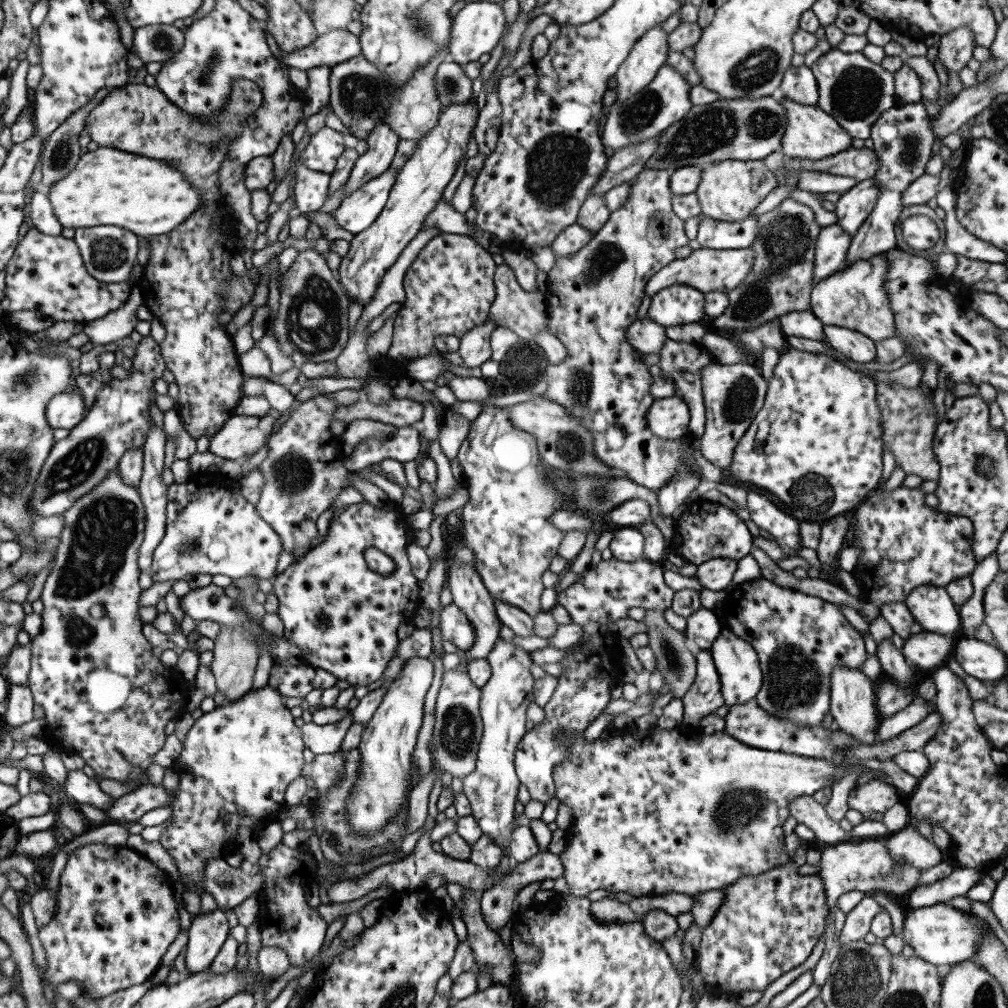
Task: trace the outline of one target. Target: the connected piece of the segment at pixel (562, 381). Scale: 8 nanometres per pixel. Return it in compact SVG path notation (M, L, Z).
M643 169L633 178L629 198L625 200L625 204L620 209L616 209L610 213L608 220L594 235L580 248L577 252L571 256L555 256L553 266L551 270L547 272L546 289L544 291L545 304L548 306L548 330L551 334L555 335L561 342L563 348L565 348L565 358L563 361L557 364L548 365L541 372L540 380L547 383L547 389L543 392L544 398L548 401L554 402L562 406L573 419L577 419L579 424L582 424L592 436L592 447L594 448L595 456L601 459L609 468L614 471L626 475L635 484L644 486L649 490L655 491L664 485L673 475L676 475L676 468L681 464L685 463L690 466L699 476L700 480L711 480L711 482L728 482L727 474L724 474L724 470L713 466L708 460L705 460L700 455L698 447L692 446L692 448L684 448L684 445L679 445L676 441L663 440L657 438L647 428L646 412L650 407L650 404L654 401L652 396L649 396L648 388L649 385L654 381L656 377L653 369L650 369L642 360L642 356L645 356L639 351L635 351L629 343L626 341L626 328L635 319L637 314L637 307L644 296L644 286L651 275L654 275L660 268L663 268L666 264L669 264L675 256L673 250L679 248L679 246L685 246L687 244L687 237L683 231L683 221L679 220L677 216L672 212L670 201L672 198L672 192L668 185L668 178L670 172L659 169Z

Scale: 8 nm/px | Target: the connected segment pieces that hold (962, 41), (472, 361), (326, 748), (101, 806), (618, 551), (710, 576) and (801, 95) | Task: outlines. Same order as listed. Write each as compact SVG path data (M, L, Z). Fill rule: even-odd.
M962 26L944 34L939 39L937 60L945 69L959 73L966 66L967 60L971 60L971 52L974 48L973 35L968 28Z
M486 319L458 338L459 349L456 352L463 360L462 366L475 368L490 358L489 335L497 326L498 324L495 321Z
M347 710L346 715L337 722L318 725L314 722L303 723L300 735L305 747L314 755L335 752L343 740L347 728L352 724L352 716Z
M68 770L64 784L61 786L64 793L73 799L74 804L87 804L99 810L108 810L108 806L112 803L113 798L108 794L104 794L100 789L97 780L87 770Z
M637 527L617 528L612 532L609 550L613 559L620 562L635 562L642 560L643 537Z
M727 558L707 560L697 565L693 578L699 581L702 589L713 592L725 591L733 578L735 567L737 567L737 561Z
M804 65L795 68L789 66L784 70L779 90L783 99L804 106L817 105L818 88L811 69Z

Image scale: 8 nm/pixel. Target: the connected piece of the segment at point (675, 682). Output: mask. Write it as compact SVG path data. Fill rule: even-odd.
M645 610L643 625L647 627L648 647L652 650L655 659L655 670L665 681L665 691L670 692L673 698L681 699L683 694L691 688L696 675L696 660L691 652L685 647L686 637L682 632L673 630L663 618L663 612L659 610Z

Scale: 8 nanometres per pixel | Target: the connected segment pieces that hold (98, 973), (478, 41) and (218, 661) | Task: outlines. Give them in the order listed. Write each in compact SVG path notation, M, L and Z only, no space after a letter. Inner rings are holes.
M92 842L91 844L84 843L77 848L73 848L71 852L68 852L67 862L58 878L58 887L54 890L55 913L45 926L38 928L37 936L45 952L46 962L45 970L41 974L43 975L43 980L48 982L51 988L55 988L57 984L63 984L68 980L75 980L80 988L80 994L91 1000L92 998L107 996L112 992L141 984L149 979L160 966L161 956L167 952L167 946L175 940L175 936L180 930L179 916L177 915L177 908L172 895L172 881L163 869L155 866L147 857L133 849L129 849L127 846Z
M467 2L452 16L447 48L448 59L462 66L471 60L477 60L481 54L491 52L503 34L503 26L505 26L505 14L501 9L501 3Z
M243 628L241 630L221 629L213 641L213 657L209 670L215 678L216 691L221 692L226 701L235 701L251 689L255 663L259 656L256 642L249 634L249 630Z

